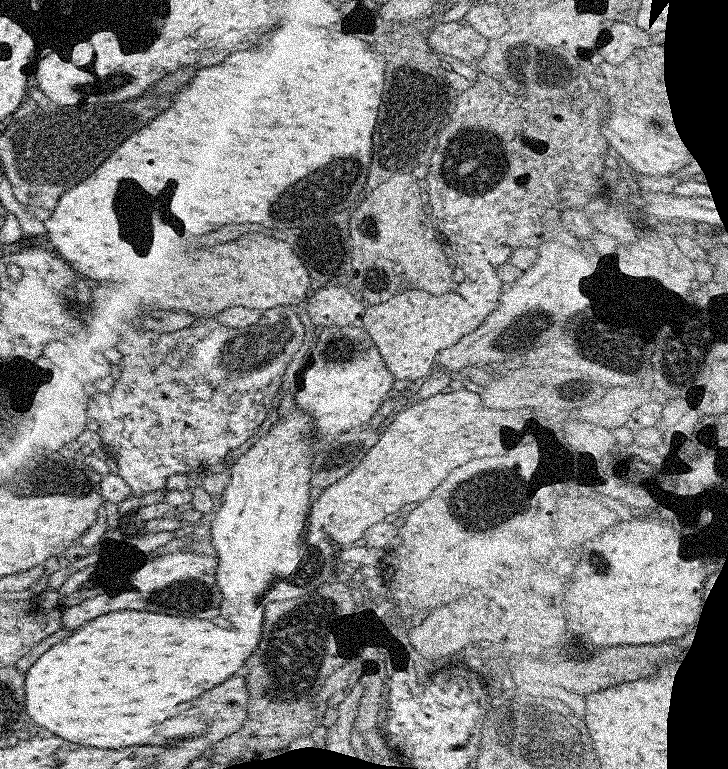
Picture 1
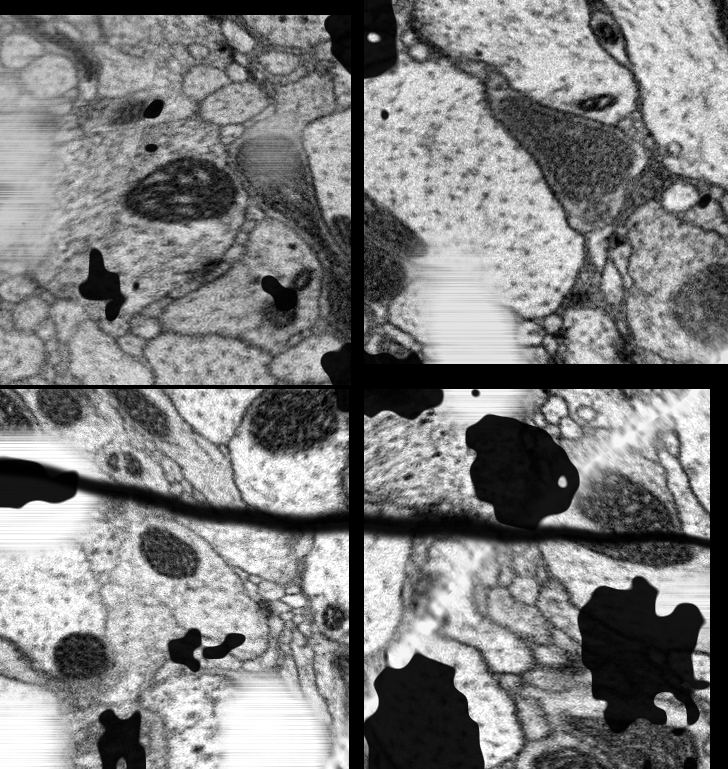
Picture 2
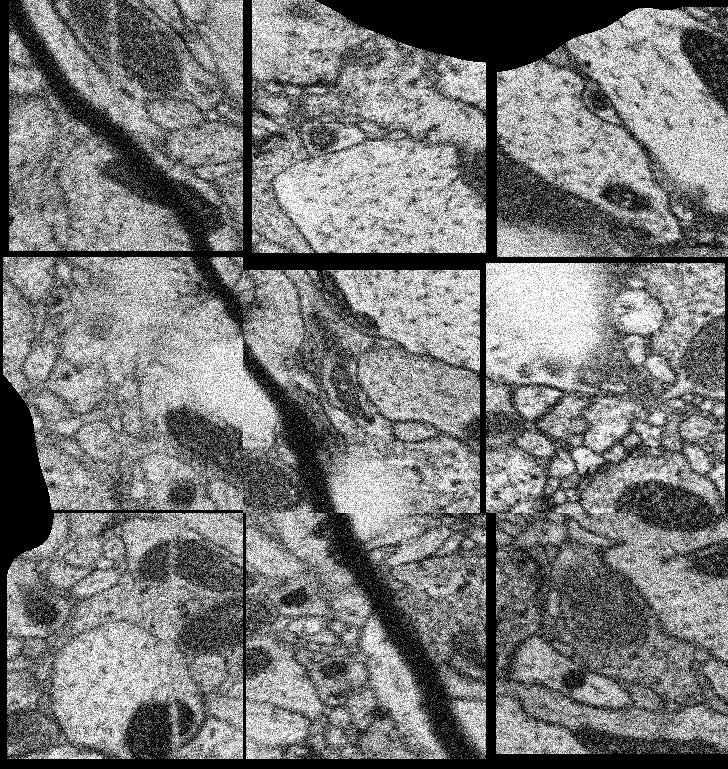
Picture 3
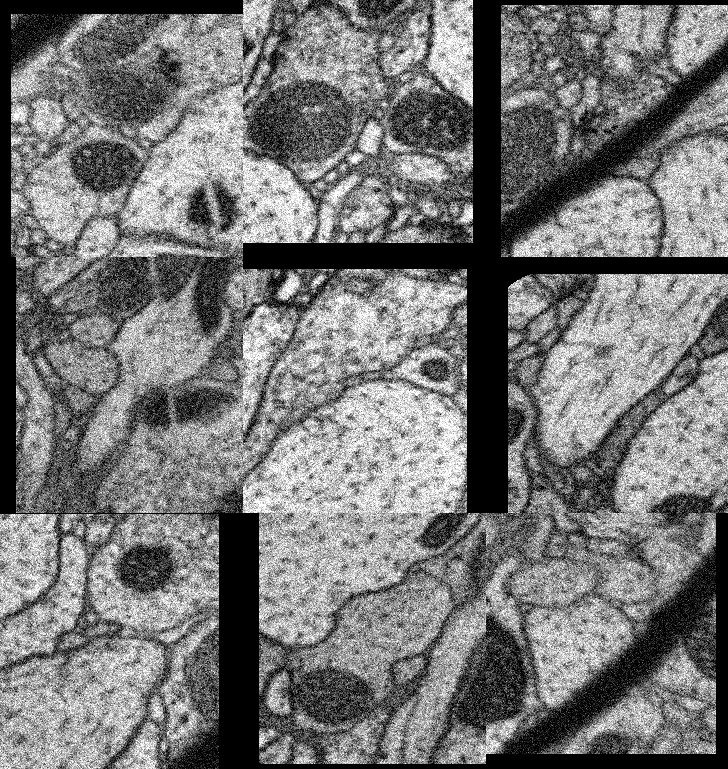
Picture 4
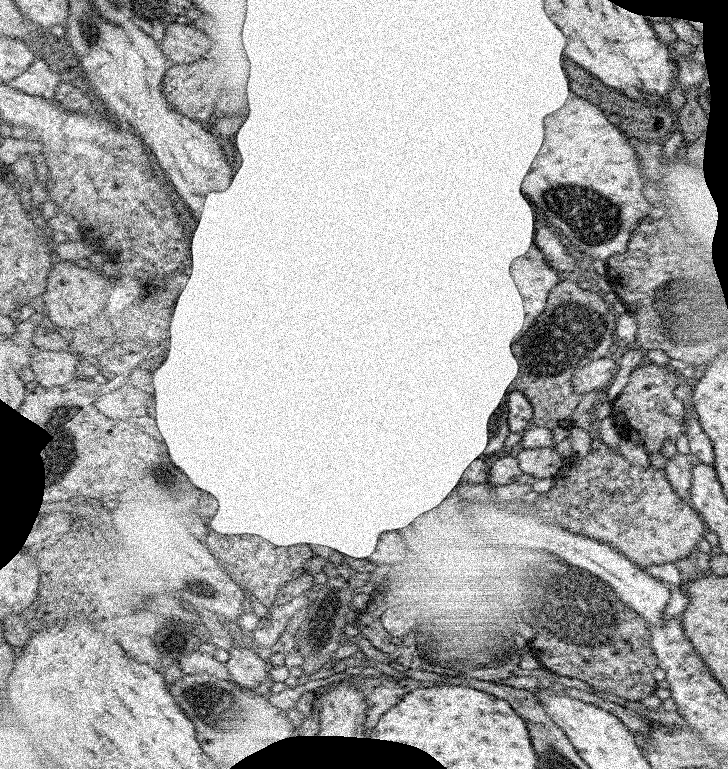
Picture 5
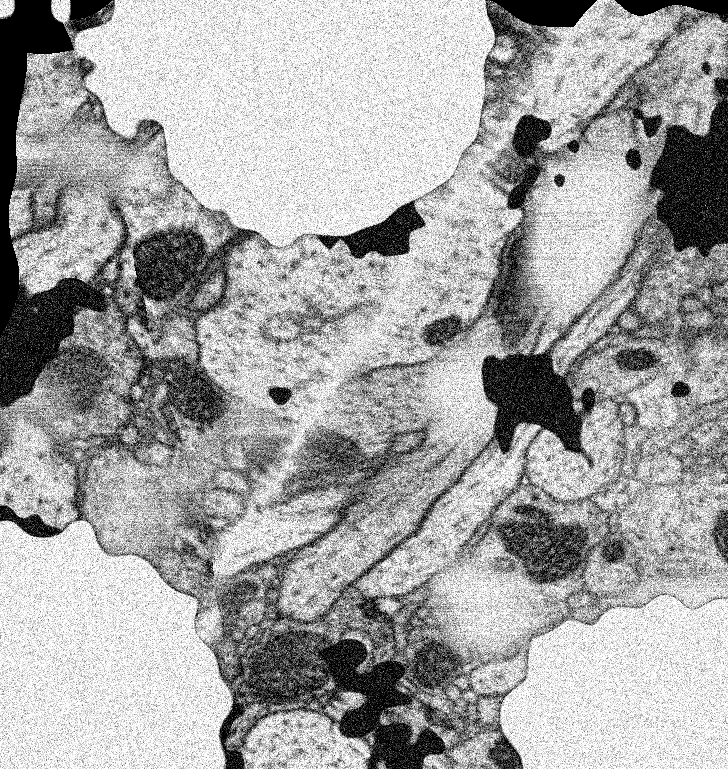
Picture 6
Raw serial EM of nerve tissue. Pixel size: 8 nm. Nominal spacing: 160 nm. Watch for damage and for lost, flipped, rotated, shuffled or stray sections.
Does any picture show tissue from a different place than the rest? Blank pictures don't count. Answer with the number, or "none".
none

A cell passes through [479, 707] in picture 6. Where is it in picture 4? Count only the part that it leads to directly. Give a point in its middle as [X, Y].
[47, 118]

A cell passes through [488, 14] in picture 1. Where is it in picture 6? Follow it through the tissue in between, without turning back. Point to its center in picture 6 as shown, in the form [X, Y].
[612, 132]

